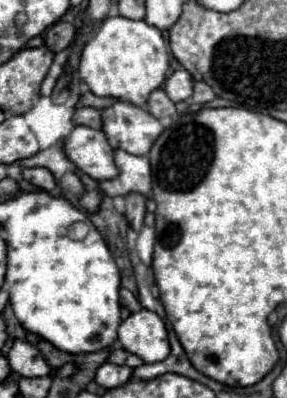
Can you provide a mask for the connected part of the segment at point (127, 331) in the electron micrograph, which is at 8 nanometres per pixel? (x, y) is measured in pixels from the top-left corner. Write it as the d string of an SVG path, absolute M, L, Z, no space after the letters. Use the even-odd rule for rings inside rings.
M149 309L129 315L119 325L119 343L125 351L141 357L145 363L163 361L171 351L165 323Z

